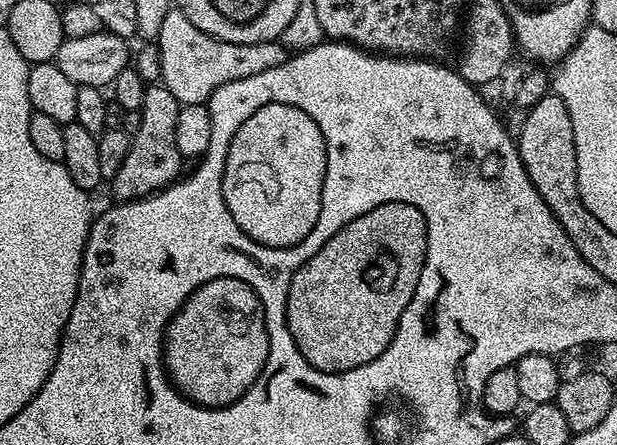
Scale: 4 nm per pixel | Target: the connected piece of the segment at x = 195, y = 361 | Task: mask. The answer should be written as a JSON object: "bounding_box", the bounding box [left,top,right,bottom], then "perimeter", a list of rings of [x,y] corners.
{"bounding_box":[162,277,270,409],"perimeter":[[[235,277],[204,283],[180,307],[166,329],[162,359],[171,385],[195,405],[223,409],[256,383],[270,354],[264,307],[254,288]]]}

